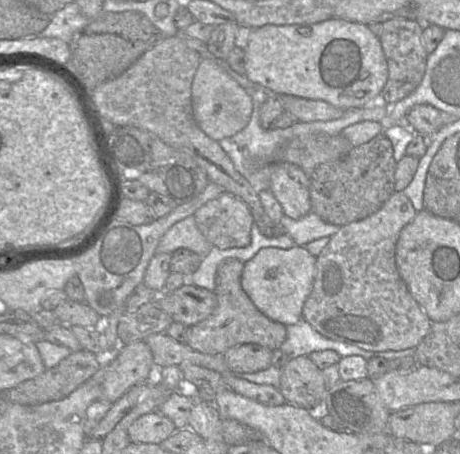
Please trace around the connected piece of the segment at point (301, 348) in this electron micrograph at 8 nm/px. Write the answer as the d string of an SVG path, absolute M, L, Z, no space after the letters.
M303 318L295 324L286 326L286 339L279 348L291 358L308 356L312 352L323 350L333 350L341 357L356 355L365 360L375 357L373 351L366 351L348 343L326 338Z

